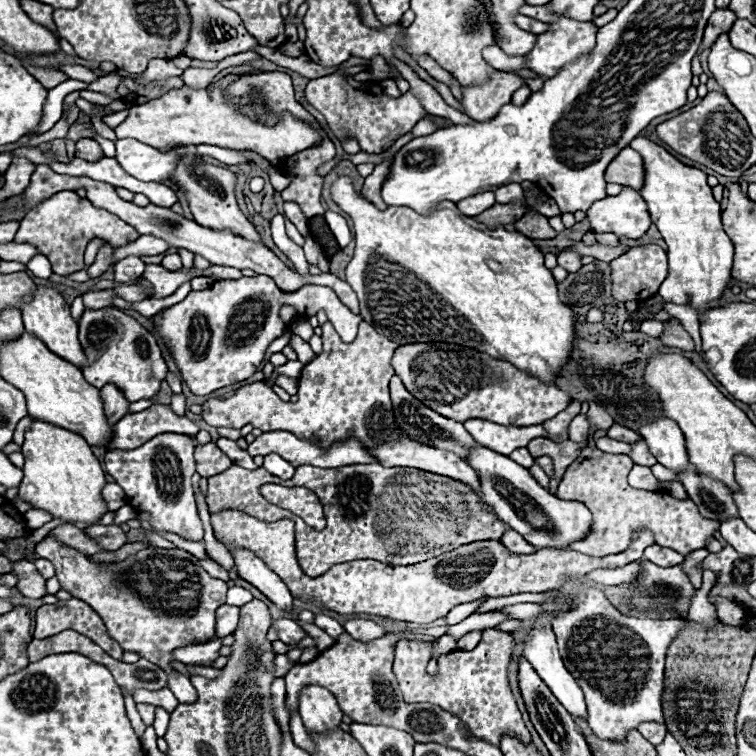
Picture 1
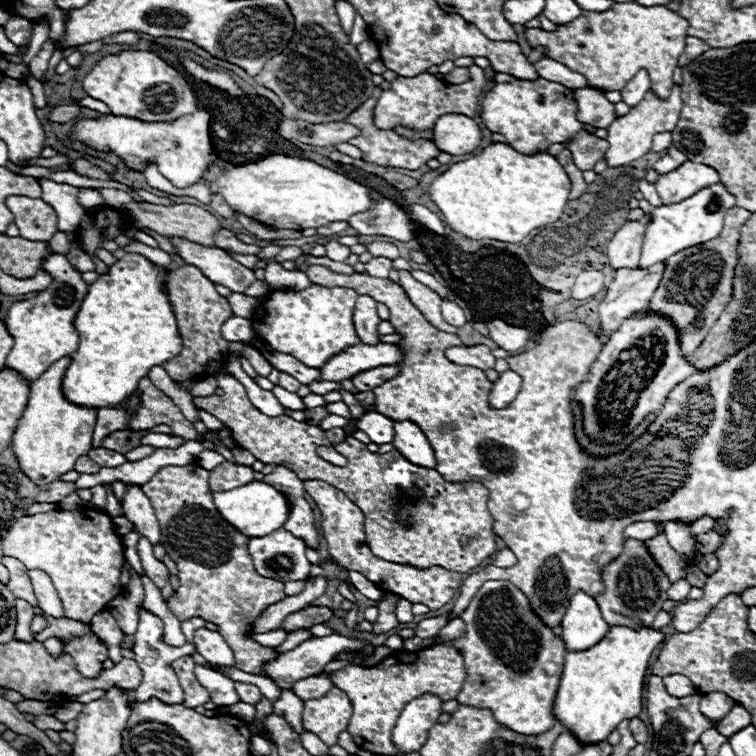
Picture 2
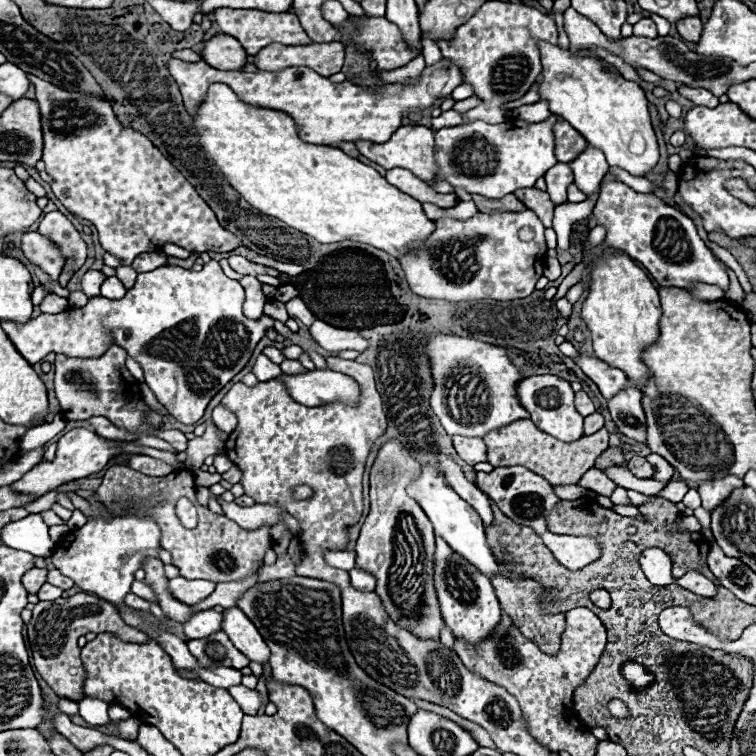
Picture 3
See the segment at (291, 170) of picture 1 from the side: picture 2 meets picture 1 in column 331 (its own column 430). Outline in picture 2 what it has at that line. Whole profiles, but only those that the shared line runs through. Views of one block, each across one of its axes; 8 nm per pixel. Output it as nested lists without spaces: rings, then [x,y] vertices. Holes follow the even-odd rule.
[[[376,88],[374,94],[372,94],[364,104],[360,104],[360,108],[356,108],[356,110],[346,118],[348,124],[354,124],[354,126],[362,132],[360,136],[356,136],[354,140],[348,140],[348,142],[354,144],[356,148],[360,148],[364,162],[370,162],[370,164],[376,164],[376,166],[384,166],[384,168],[418,170],[418,168],[422,168],[428,160],[438,158],[440,152],[438,152],[438,148],[434,146],[434,142],[428,140],[428,138],[414,138],[414,140],[410,140],[410,138],[400,136],[396,130],[380,130],[380,128],[376,128],[372,116],[374,116],[374,106],[376,106],[376,100],[380,98],[380,92],[382,92],[382,90]]]

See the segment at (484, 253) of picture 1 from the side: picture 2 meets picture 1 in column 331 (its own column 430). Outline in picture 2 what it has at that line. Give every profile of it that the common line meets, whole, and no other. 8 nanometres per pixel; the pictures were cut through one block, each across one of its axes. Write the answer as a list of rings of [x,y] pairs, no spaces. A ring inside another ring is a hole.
[[[494,142],[486,146],[478,156],[452,164],[442,176],[438,176],[432,182],[430,196],[438,204],[440,212],[444,214],[446,224],[466,234],[468,238],[474,238],[474,240],[490,238],[498,242],[516,244],[516,242],[522,242],[532,230],[560,220],[564,206],[568,202],[570,188],[572,188],[570,178],[566,170],[562,168],[562,164],[558,164],[556,156],[548,154],[546,150],[540,150],[536,154],[520,154],[510,144]]]

